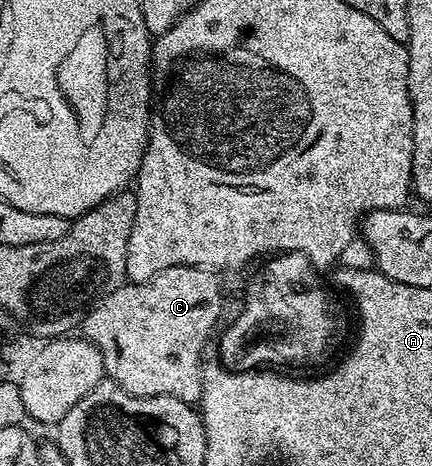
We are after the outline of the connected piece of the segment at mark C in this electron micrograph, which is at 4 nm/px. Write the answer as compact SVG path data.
M185 264L184 266L170 268L167 272L161 272L160 275L152 277L151 280L145 280L139 284L133 282L123 283L121 288L118 288L114 292L109 292L103 300L98 301L87 312L86 319L80 325L80 332L85 339L91 340L100 350L102 361L106 367L106 376L113 383L118 384L125 392L133 396L171 396L172 398L180 398L188 405L197 405L202 398L202 370L204 367L202 347L205 346L206 339L210 336L210 331L214 327L216 327L215 329L219 327L218 319L222 316L222 288L218 285L218 280L214 276L217 275L211 269L193 268Z

